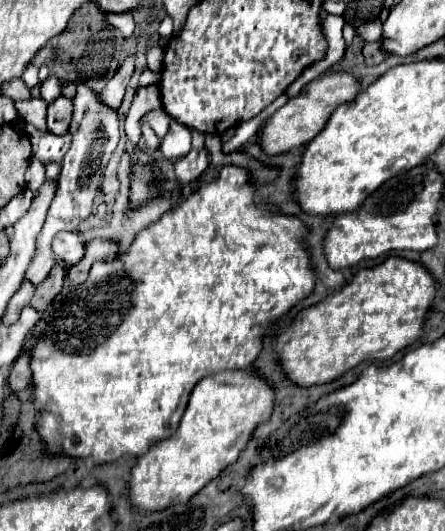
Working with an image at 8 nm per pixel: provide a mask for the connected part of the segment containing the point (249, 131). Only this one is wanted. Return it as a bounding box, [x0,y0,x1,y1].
[222,95,289,153]

